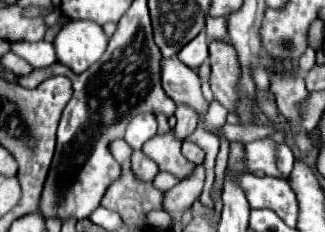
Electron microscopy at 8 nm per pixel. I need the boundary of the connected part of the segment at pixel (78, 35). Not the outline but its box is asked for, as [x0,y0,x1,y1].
[54,21,108,73]

